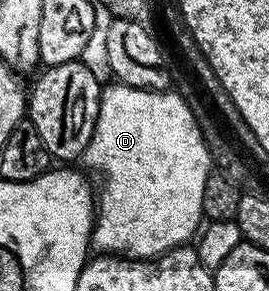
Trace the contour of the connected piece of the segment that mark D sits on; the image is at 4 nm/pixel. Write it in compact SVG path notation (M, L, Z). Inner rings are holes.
M114 86L102 88L93 137L81 156L82 166L92 176L99 175L103 182L103 188L97 191L97 214L91 241L99 253L122 253L132 259L149 260L174 247L184 246L190 240L187 238L200 230L201 197L205 193L205 181L212 174L213 162L198 121L182 96L171 89L142 91L136 87Z

